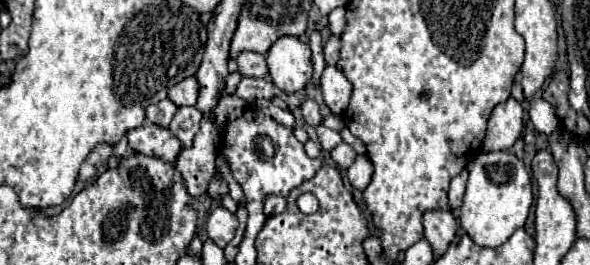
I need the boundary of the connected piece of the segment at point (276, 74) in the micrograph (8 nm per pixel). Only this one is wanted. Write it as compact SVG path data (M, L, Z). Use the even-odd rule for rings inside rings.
M294 36L278 38L268 50L266 62L274 86L286 94L302 90L312 78L312 52Z

